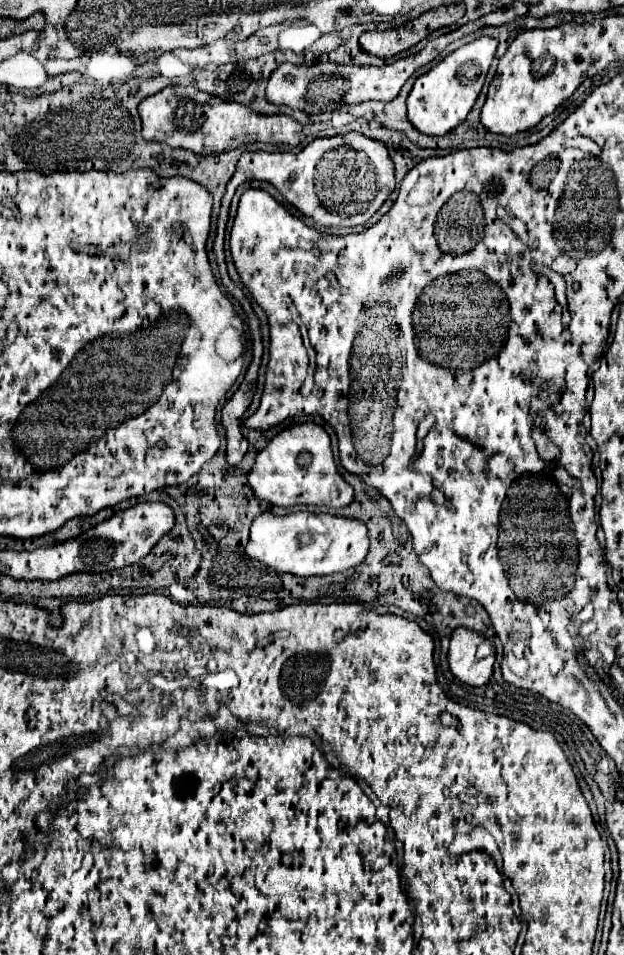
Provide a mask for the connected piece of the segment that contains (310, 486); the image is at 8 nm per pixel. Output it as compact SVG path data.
M300 423L278 433L256 457L248 485L258 499L272 505L326 505L334 509L348 507L354 501L354 489L344 481L334 463L330 437L316 423Z

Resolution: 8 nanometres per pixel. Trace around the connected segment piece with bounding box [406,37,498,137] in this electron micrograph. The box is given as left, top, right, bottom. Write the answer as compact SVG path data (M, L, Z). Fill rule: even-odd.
M480 37L456 49L454 53L444 57L438 65L434 65L428 73L420 75L414 81L414 87L406 99L406 107L408 107L408 121L414 125L416 131L424 135L440 137L452 131L456 125L460 125L466 119L466 115L470 113L470 109L474 107L480 95L484 77L494 59L496 45L498 45L496 39Z

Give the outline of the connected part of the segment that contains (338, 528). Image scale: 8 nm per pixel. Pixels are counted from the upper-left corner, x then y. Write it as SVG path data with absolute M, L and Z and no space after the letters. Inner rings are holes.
M260 513L250 527L250 541L246 545L246 555L252 561L260 561L278 573L292 573L298 577L330 575L346 571L364 561L368 553L368 531L366 525L354 519L334 517L330 513L292 513L292 515L272 515Z

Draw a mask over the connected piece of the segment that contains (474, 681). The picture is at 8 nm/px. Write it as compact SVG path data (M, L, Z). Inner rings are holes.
M458 627L450 637L448 667L456 679L470 687L484 687L492 675L494 649L488 657L478 659L476 651L486 639L466 627Z

